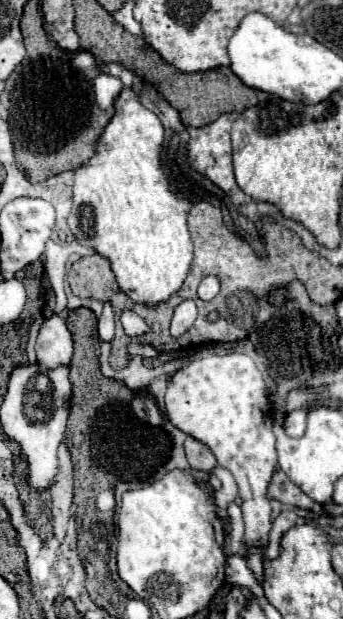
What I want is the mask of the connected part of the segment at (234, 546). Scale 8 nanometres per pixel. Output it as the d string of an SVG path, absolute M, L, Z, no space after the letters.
M235 502L229 504L227 512L229 512L229 522L231 522L231 532L227 536L223 552L227 556L235 556L241 550L241 544L243 544L243 530L245 530L243 528L243 516L241 516L241 508Z

